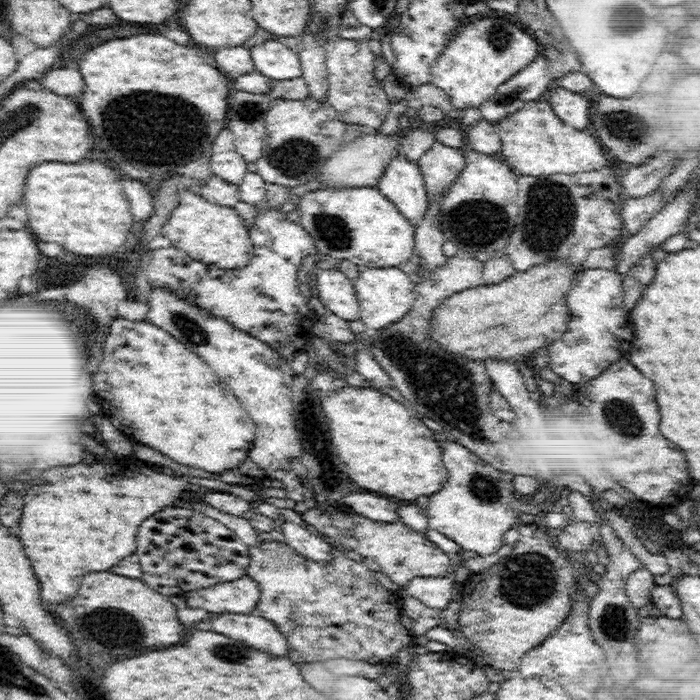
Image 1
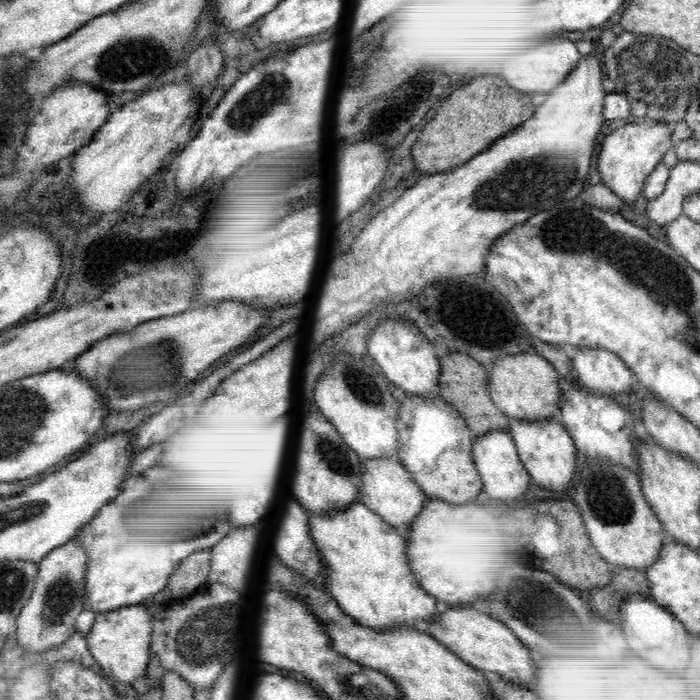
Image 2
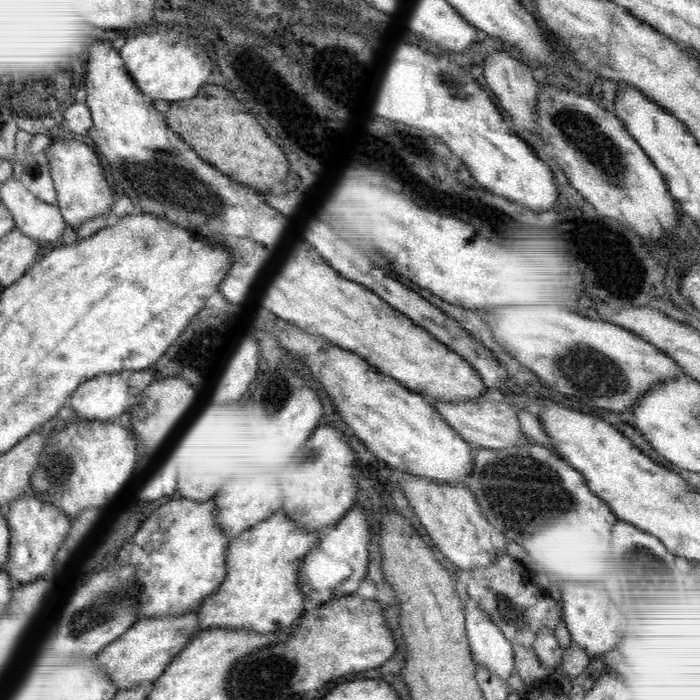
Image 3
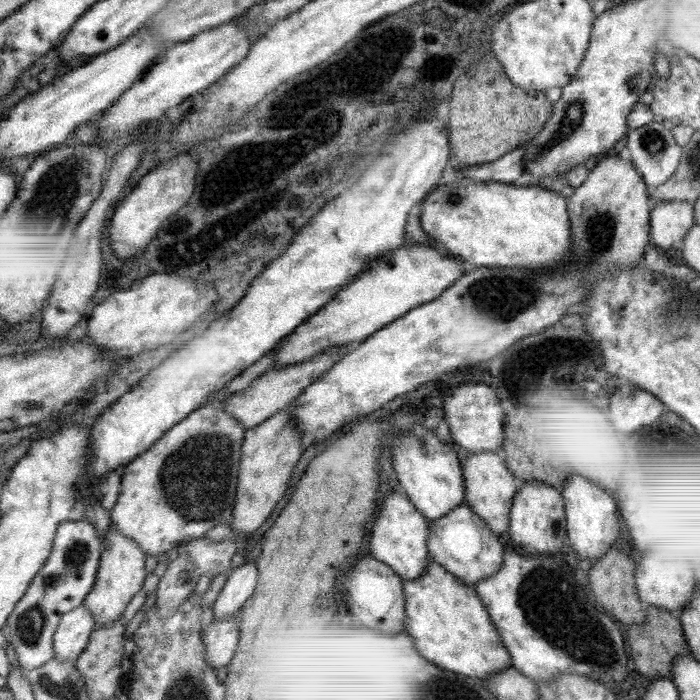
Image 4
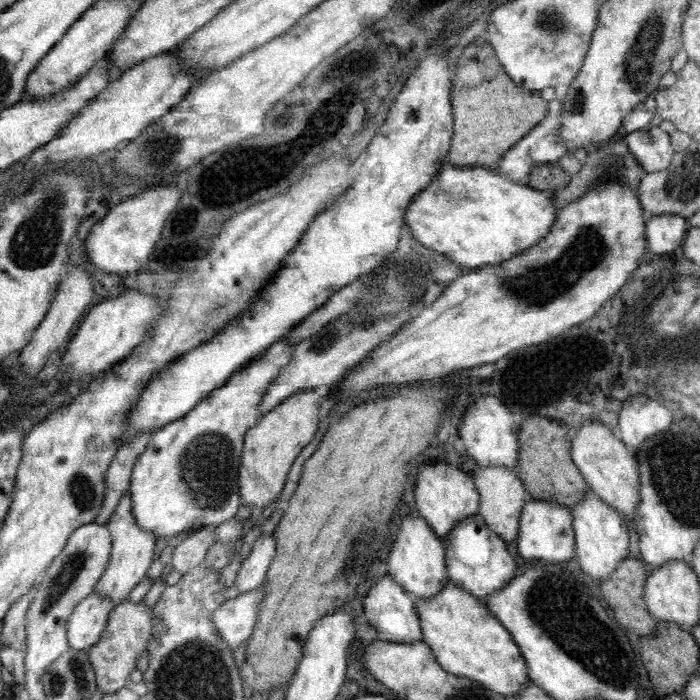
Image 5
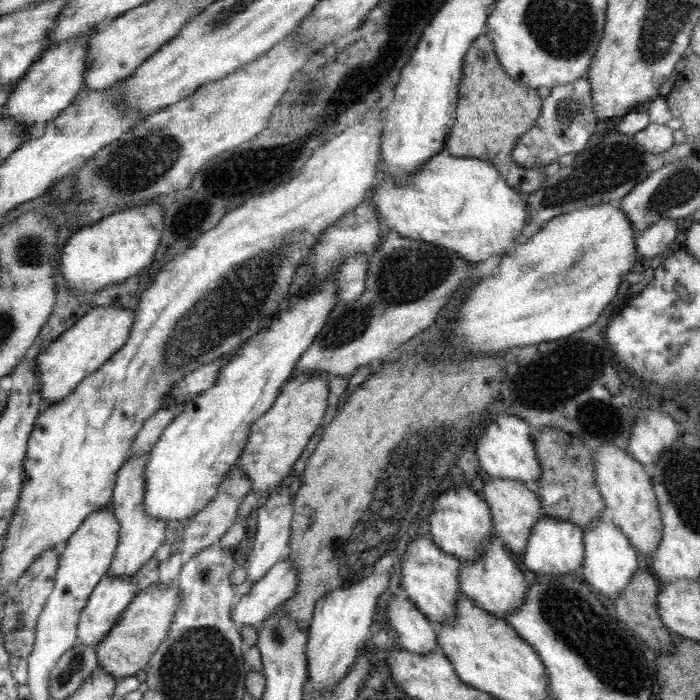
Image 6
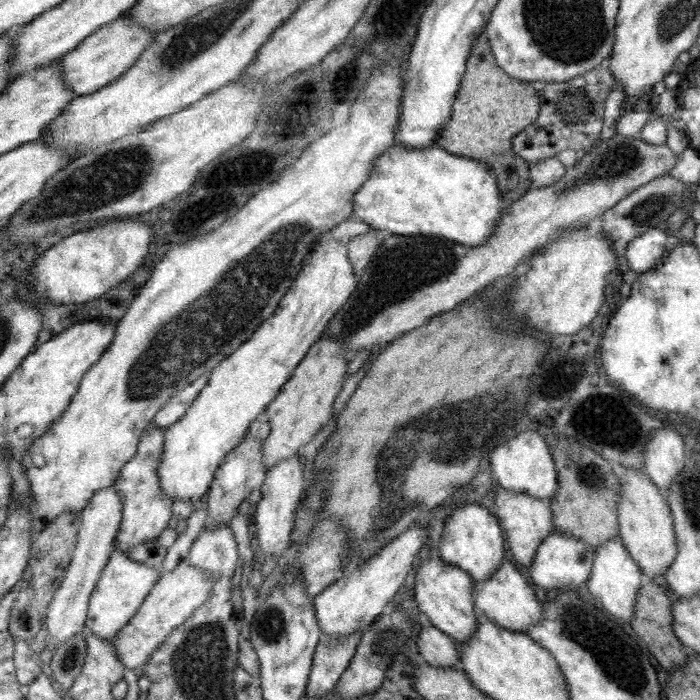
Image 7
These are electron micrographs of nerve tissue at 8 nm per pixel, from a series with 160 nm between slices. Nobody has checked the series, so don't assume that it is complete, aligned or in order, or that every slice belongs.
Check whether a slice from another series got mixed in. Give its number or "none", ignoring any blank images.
1

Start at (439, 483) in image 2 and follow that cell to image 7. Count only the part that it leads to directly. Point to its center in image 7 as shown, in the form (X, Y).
(527, 522)

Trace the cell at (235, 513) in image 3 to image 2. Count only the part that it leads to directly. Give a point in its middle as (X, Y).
(390, 490)

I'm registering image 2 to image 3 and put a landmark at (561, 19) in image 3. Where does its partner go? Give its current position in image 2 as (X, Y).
(143, 35)

